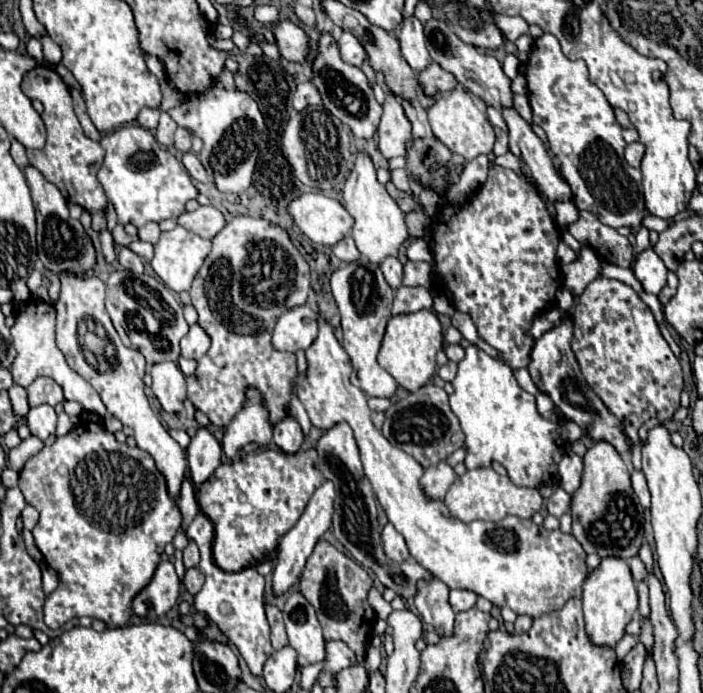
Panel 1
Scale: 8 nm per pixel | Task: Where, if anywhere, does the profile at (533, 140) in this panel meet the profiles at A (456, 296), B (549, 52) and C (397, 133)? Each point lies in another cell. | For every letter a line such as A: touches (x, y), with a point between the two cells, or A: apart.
A: touches (538, 192)
B: touches (571, 192)
C: apart

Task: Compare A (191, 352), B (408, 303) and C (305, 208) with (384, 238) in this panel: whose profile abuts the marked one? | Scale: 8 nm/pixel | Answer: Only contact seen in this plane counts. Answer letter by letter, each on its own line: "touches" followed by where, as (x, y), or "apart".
A: apart
B: apart
C: touches (349, 214)

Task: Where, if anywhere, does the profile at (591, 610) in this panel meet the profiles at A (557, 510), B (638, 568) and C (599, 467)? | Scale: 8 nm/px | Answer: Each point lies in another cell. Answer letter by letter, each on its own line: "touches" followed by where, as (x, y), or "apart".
A: apart
B: touches (630, 571)
C: touches (615, 556)

